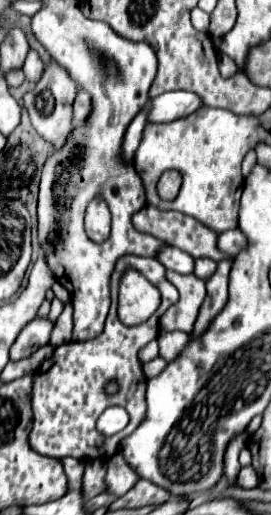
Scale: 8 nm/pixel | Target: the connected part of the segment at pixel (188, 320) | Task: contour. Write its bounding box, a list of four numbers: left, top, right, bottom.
[160,271,206,333]

